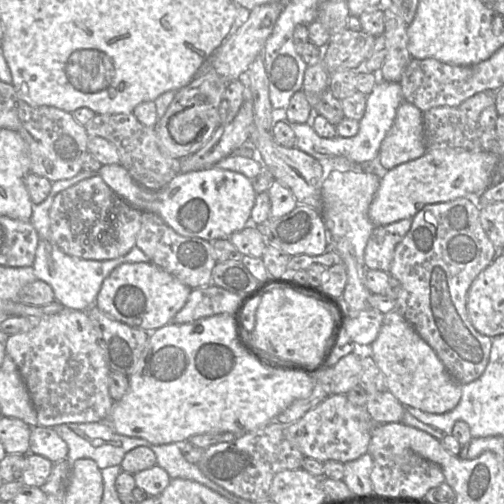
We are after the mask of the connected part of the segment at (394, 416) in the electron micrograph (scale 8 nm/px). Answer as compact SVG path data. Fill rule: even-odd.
M389 391L369 393L365 408L375 424L399 423L405 411L404 405Z

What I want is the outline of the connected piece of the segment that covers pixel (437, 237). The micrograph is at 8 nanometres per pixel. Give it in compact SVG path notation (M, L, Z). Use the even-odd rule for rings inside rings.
M457 198L449 202L426 205L413 218L409 231L396 245L388 270L401 284L395 309L435 351L449 375L461 385L479 378L489 361L492 338L479 333L471 324L466 303L474 279L496 257L495 248L480 222L476 198Z

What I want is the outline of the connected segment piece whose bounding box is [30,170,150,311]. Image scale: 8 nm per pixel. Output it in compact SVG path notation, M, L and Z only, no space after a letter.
M81 171L70 179L58 180L52 183L48 197L40 204L34 205L30 219L31 224L38 234L38 247L35 253L35 260L32 265L37 280L46 282L54 291L55 300L65 308L77 311L87 311L95 304L97 295L103 281L111 272L124 263L146 263L150 259L137 247L134 246L126 255L104 261L85 260L65 254L51 239L49 210L53 199L59 192L77 184L78 182L97 175L98 172Z

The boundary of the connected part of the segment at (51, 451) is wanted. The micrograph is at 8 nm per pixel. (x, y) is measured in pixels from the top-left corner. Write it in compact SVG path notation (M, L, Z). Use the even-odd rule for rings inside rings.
M37 425L31 427L29 453L44 456L56 463L66 459L68 445L53 427Z

